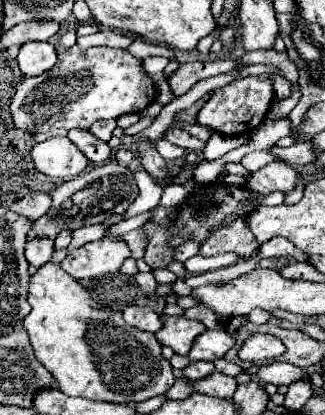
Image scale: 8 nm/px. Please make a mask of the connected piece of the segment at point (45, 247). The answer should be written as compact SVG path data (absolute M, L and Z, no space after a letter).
M40 238L40 240L32 240L30 244L26 244L26 260L34 268L44 266L50 260L52 252L54 252L54 240L50 238Z

